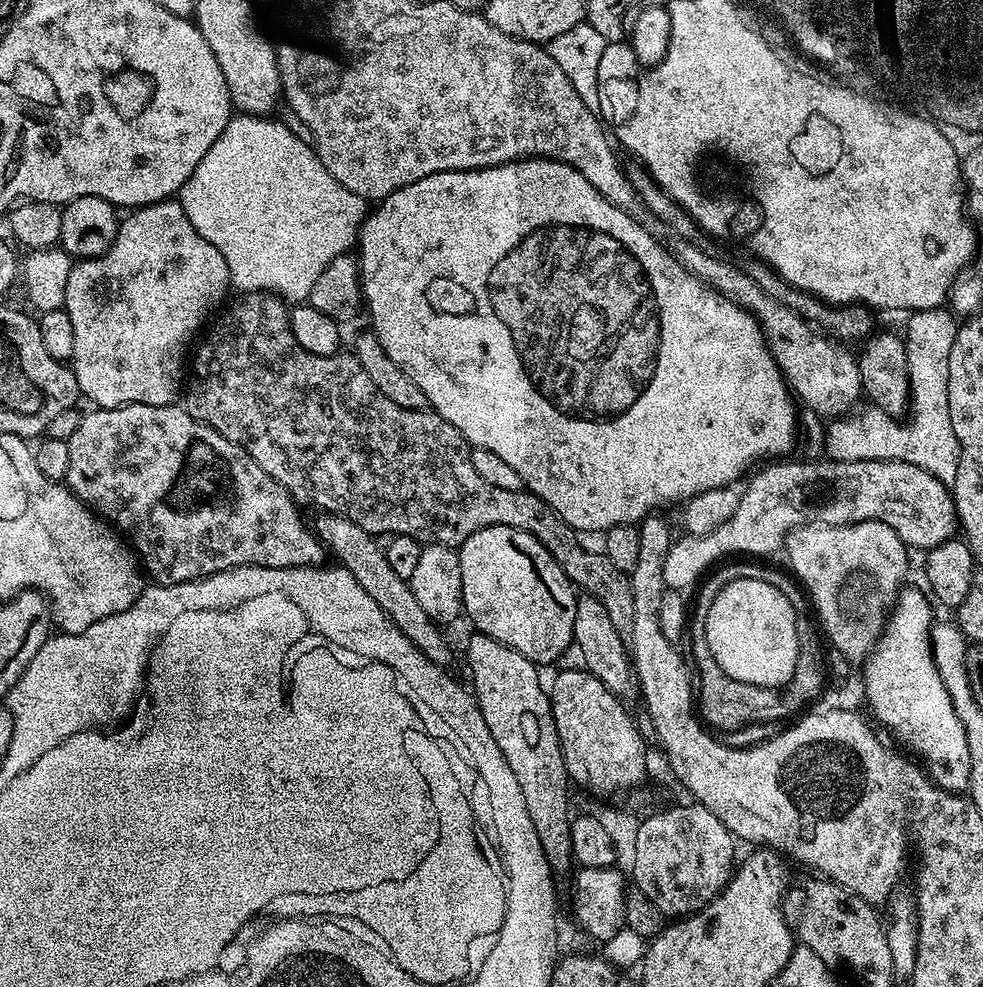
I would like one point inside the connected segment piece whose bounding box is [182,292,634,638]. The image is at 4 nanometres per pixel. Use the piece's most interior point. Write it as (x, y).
(316, 424)

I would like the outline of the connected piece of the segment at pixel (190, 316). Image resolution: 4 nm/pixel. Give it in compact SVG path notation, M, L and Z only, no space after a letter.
M169 198L160 200L157 204L147 204L144 208L137 208L125 216L128 217L120 220L120 229L110 250L106 250L106 254L89 260L76 260L66 280L63 309L70 318L70 326L74 326L74 354L70 367L76 376L81 397L85 401L93 400L96 408L117 408L127 404L145 404L146 406L176 404L186 380L186 361L189 359L190 349L197 337L201 335L202 329L209 323L213 313L225 303L224 295L227 294L228 288L230 289L230 270L226 266L226 258L218 254L218 246L210 246L210 242L206 242L206 238L202 238L202 234L194 230L190 218L186 218L186 210L182 210L182 206L175 199Z

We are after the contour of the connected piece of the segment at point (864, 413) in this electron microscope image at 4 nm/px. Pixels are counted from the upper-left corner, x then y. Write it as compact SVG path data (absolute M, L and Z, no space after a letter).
M944 306L912 312L909 317L906 343L911 405L906 418L896 419L878 408L866 406L851 414L829 419L824 424L822 452L827 459L838 462L863 460L908 462L910 466L918 466L950 486L958 474L960 457L960 443L954 434L954 426L950 426L948 393L950 350L954 346L958 320Z

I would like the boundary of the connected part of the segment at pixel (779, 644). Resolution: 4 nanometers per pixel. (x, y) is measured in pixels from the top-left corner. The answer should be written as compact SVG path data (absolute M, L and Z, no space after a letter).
M744 574L737 581L722 587L706 617L706 640L710 642L710 654L714 662L718 662L718 666L722 666L730 678L763 688L781 689L790 682L802 651L800 636L802 632L796 626L794 606L790 606L785 589L775 588L770 581L759 580L750 574Z

